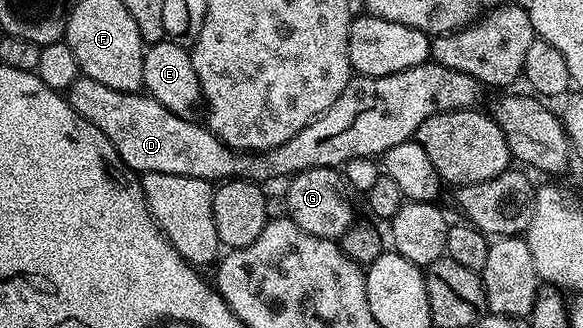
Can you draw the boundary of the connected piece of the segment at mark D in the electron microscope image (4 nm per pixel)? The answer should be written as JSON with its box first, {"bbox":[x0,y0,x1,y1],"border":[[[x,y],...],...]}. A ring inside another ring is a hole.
{"bbox":[65,60,485,184],"border":[[[434,60],[423,62],[401,72],[393,72],[389,76],[362,76],[352,77],[351,83],[329,104],[329,108],[321,116],[317,116],[308,126],[301,128],[293,140],[285,140],[272,150],[262,152],[236,152],[230,150],[214,132],[207,129],[206,125],[198,121],[190,122],[181,116],[173,116],[165,104],[161,104],[156,98],[146,92],[130,94],[129,92],[117,92],[117,88],[105,88],[105,84],[92,78],[82,76],[76,78],[75,83],[65,91],[65,97],[70,106],[89,124],[101,128],[105,136],[109,136],[109,144],[121,156],[121,160],[129,169],[140,175],[149,172],[169,172],[173,176],[197,176],[201,180],[212,184],[220,180],[250,180],[260,184],[267,184],[270,178],[286,179],[292,174],[300,174],[302,170],[309,168],[342,167],[344,162],[354,158],[375,158],[382,156],[389,148],[393,148],[402,142],[412,141],[415,133],[421,128],[425,120],[429,120],[438,114],[453,112],[454,110],[470,110],[478,107],[479,97],[485,93],[484,87],[473,76],[465,72],[457,72],[453,68],[445,68]]]}

